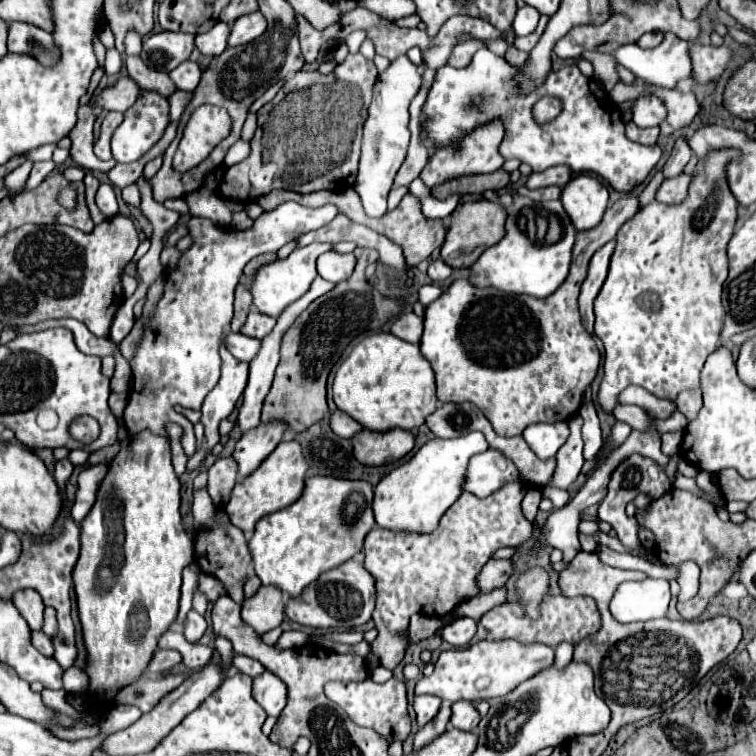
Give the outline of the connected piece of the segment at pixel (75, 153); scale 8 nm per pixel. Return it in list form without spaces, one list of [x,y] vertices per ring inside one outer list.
[[[80,106],[78,108],[78,122],[68,134],[70,140],[72,140],[70,158],[80,168],[88,168],[92,172],[108,172],[117,162],[113,158],[108,161],[98,160],[96,154],[92,152],[92,142],[94,142],[94,136],[92,136],[92,126],[94,126],[92,108],[94,106]]]

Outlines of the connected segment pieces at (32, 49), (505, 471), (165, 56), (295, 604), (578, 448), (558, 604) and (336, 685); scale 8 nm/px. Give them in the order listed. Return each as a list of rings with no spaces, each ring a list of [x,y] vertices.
[[[8,24],[8,52],[34,54],[44,66],[54,66],[54,62],[58,62],[58,48],[54,46],[50,32],[34,24]]]
[[[490,448],[470,458],[462,490],[472,492],[478,498],[486,498],[494,490],[498,490],[504,482],[518,482],[518,480],[520,478],[514,462],[504,458],[502,452]]]
[[[160,32],[152,34],[142,44],[142,60],[154,70],[174,70],[180,62],[188,60],[194,50],[194,34],[186,32]]]
[[[348,560],[336,570],[320,574],[320,578],[306,586],[306,590],[302,590],[298,598],[290,598],[286,602],[284,612],[292,622],[310,628],[354,628],[366,624],[372,618],[374,598],[376,588],[372,574],[366,572],[366,568],[360,562]]]
[[[580,416],[572,418],[568,422],[568,426],[570,426],[570,438],[566,440],[566,444],[556,454],[558,466],[556,466],[554,478],[550,482],[550,486],[558,486],[558,488],[564,488],[564,490],[576,480],[576,476],[580,474],[582,464],[584,464],[584,456],[582,456],[582,436],[580,436],[582,418]]]
[[[546,596],[540,608],[542,608],[540,618],[530,620],[524,614],[522,602],[504,602],[489,610],[479,623],[492,634],[492,638],[514,638],[518,642],[542,642],[552,648],[556,648],[560,642],[570,642],[570,644],[580,642],[582,638],[594,634],[594,630],[598,630],[600,626],[598,608],[594,606],[594,600],[586,596],[576,596],[576,598]]]
[[[366,678],[362,682],[328,682],[326,696],[336,702],[354,724],[372,728],[388,742],[404,742],[410,734],[410,716],[408,716],[408,700],[406,700],[406,686],[398,678],[390,678],[384,684],[376,684],[374,680]]]

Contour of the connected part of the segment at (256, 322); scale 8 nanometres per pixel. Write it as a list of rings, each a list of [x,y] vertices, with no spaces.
[[[252,310],[250,314],[248,314],[248,320],[246,320],[246,324],[242,326],[242,334],[244,336],[250,336],[250,338],[264,338],[272,328],[274,328],[274,318],[270,318],[270,316],[266,316],[266,314],[262,314],[262,312],[258,312],[258,310]]]

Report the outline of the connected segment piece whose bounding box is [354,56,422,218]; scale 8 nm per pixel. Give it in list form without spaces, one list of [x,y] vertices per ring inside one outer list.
[[[398,56],[396,60],[392,60],[390,66],[378,74],[378,80],[374,84],[374,96],[368,108],[368,118],[364,122],[364,134],[362,134],[360,170],[354,184],[354,190],[360,194],[366,214],[372,218],[378,218],[386,212],[386,196],[392,188],[398,168],[406,158],[408,144],[410,144],[408,106],[412,98],[418,94],[420,86],[422,86],[420,68],[412,64],[408,56]]]

